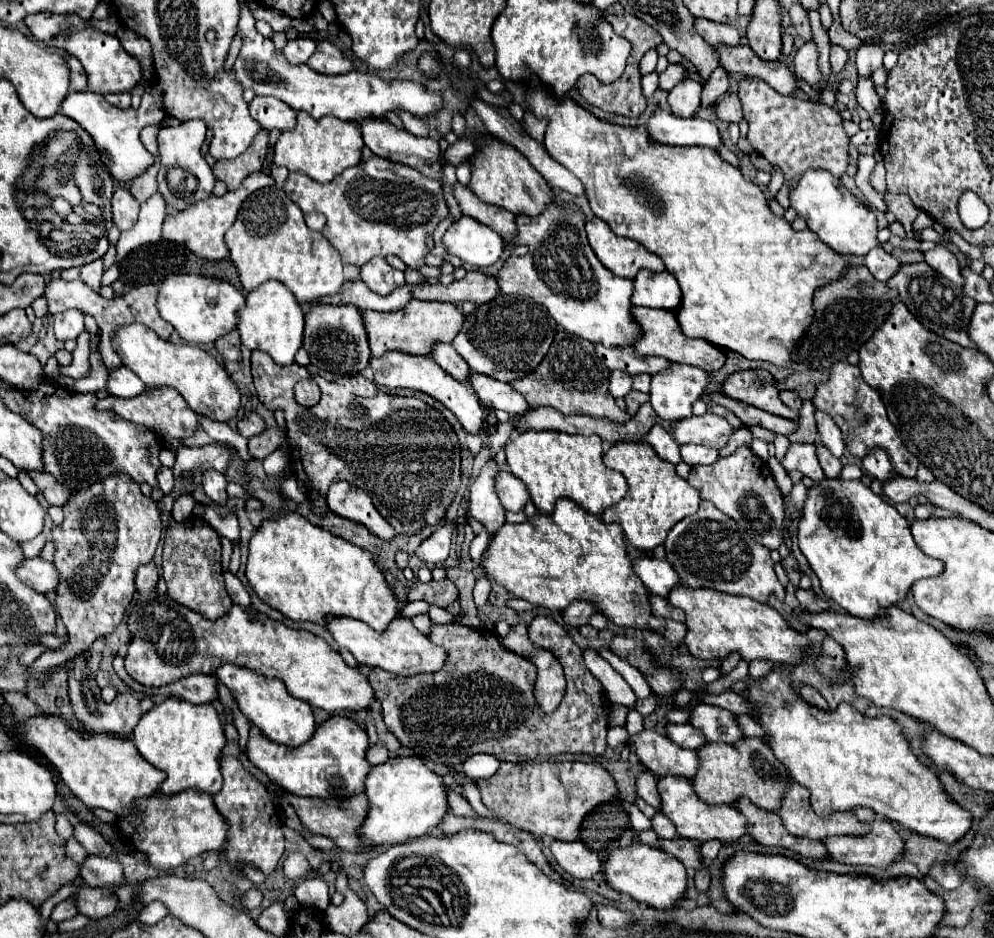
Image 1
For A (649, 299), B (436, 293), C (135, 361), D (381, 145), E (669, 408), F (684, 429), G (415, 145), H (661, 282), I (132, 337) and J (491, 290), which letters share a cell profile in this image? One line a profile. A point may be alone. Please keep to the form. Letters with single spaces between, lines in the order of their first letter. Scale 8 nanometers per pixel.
A H
B J
C I
D G
E
F

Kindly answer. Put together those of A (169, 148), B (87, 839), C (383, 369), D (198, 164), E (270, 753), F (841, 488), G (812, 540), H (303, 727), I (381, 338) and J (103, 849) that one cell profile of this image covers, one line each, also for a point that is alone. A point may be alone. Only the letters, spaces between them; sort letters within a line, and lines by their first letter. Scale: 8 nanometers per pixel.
A D
B J
C
E
F G
H
I

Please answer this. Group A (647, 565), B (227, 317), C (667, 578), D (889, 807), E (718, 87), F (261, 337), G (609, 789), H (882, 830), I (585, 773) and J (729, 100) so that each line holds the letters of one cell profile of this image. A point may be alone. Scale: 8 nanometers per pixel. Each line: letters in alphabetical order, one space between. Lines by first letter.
A C
B
D
E
F
G I
H
J

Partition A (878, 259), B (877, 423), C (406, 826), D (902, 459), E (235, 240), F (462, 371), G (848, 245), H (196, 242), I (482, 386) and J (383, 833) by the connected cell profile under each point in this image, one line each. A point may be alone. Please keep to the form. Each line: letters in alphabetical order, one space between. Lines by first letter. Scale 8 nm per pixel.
A
B D
C J
E
F
G
H
I

